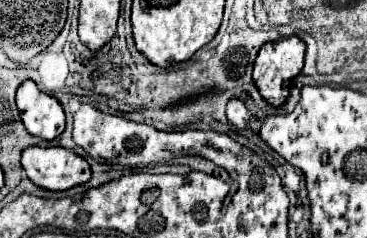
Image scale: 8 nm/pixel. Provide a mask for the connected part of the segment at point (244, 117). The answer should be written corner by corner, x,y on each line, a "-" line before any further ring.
232,98
226,106
226,116
228,116
228,122
234,124
236,128
244,128
248,124
252,124
256,118
250,116
250,112
246,110
246,106
238,100
238,98

